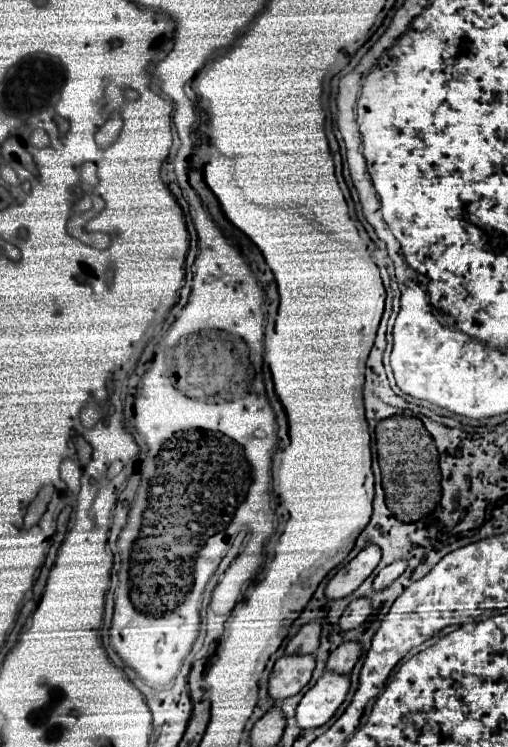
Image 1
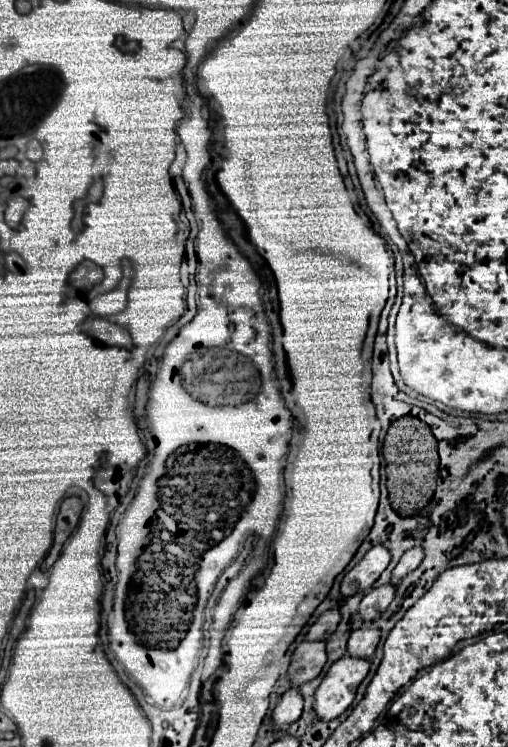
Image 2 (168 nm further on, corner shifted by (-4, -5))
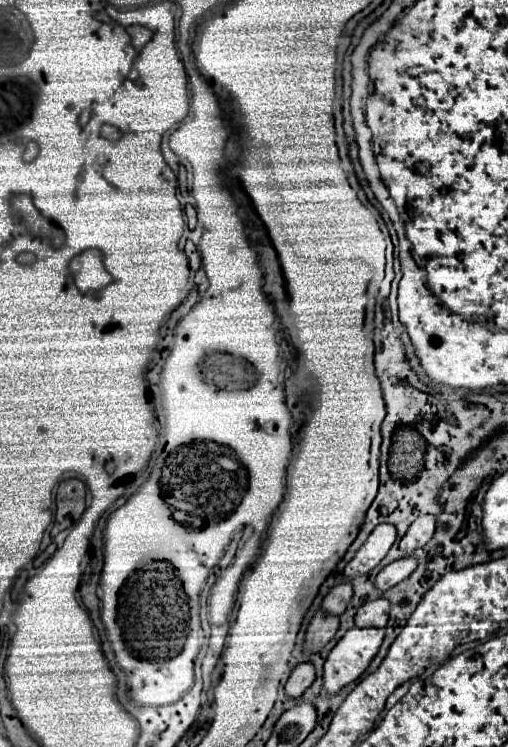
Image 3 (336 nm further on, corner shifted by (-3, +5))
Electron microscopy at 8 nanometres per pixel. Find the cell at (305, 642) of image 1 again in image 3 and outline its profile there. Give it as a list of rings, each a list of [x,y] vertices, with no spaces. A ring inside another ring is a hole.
[[[343,580],[341,584],[337,584],[325,598],[323,598],[323,604],[321,608],[329,614],[343,614],[349,600],[353,596],[353,588],[351,588],[351,582],[349,580]]]

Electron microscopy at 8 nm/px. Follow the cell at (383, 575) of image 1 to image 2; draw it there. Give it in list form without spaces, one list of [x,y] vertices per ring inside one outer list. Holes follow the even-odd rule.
[[[410,548],[410,550],[400,558],[400,562],[396,564],[396,568],[394,568],[394,572],[392,572],[392,582],[398,584],[410,570],[414,570],[414,568],[420,564],[422,558],[424,558],[424,554],[420,554],[420,552],[416,552],[414,548]]]

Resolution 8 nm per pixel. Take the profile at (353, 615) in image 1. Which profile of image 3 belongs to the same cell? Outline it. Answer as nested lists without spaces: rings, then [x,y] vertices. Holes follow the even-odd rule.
[[[401,558],[401,560],[395,560],[391,562],[389,566],[385,566],[377,578],[375,578],[375,588],[385,592],[389,588],[393,588],[395,584],[399,584],[401,580],[405,580],[407,576],[411,576],[411,572],[415,570],[417,562],[413,558]]]

